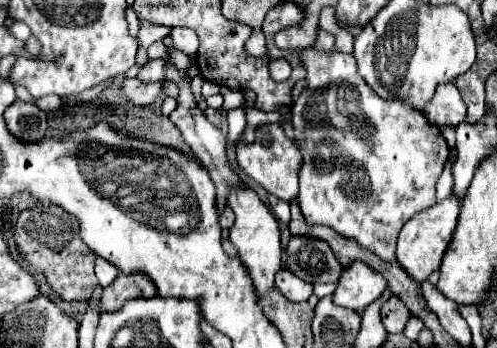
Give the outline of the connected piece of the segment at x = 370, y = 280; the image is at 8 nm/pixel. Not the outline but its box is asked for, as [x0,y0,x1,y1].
[333,261,387,311]

